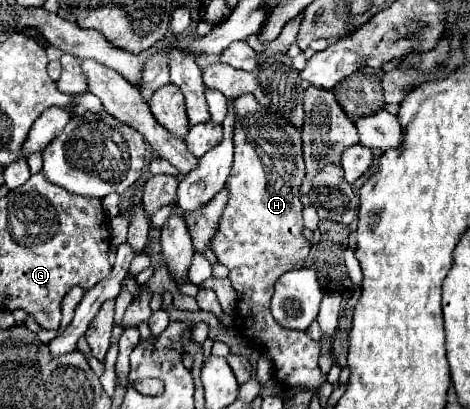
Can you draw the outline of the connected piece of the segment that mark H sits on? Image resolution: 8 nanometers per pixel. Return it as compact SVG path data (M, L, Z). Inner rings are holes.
M242 95L234 103L234 165L226 185L228 205L212 241L212 249L218 261L228 267L228 279L238 295L234 327L270 355L274 381L282 387L318 393L324 383L318 367L320 343L312 341L304 331L284 329L270 313L274 283L286 271L304 267L310 251L310 243L302 235L300 185L306 177L306 167L300 131L290 121L272 115L252 95Z

